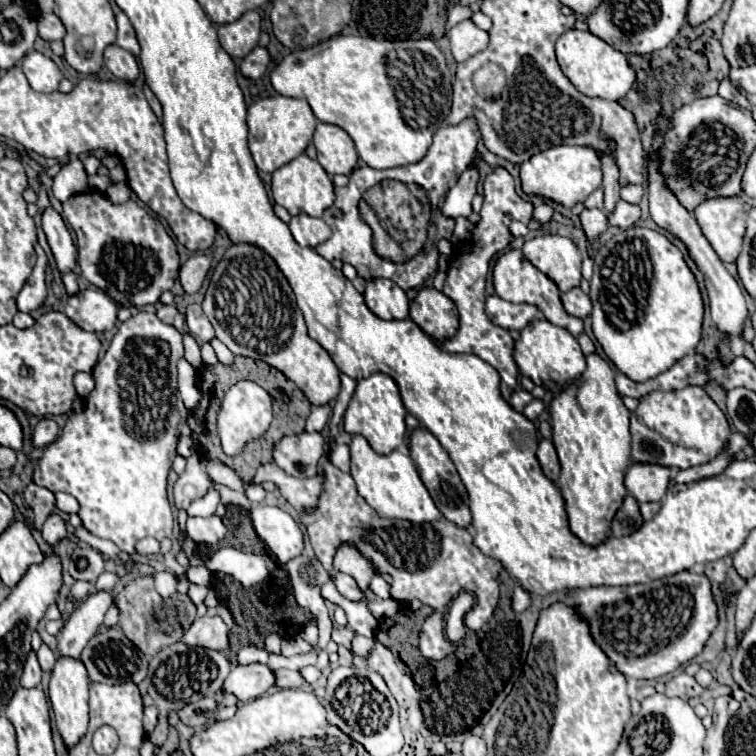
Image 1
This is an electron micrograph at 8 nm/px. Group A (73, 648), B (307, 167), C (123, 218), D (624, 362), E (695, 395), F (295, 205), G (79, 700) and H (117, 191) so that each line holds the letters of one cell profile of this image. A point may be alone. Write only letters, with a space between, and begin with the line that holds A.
A
B F
C
D
E
G
H

